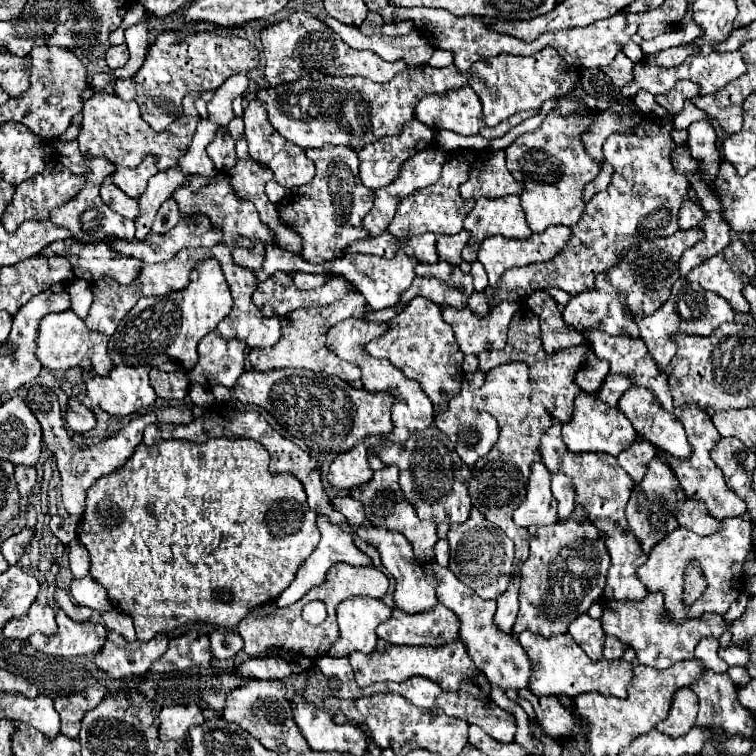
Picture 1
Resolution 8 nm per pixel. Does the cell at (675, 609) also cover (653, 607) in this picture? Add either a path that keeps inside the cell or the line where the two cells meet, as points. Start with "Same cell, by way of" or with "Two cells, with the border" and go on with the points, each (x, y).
Two cells, with the border (649, 592), (662, 593), (664, 607), (666, 608), (664, 619), (669, 622), (686, 622), (706, 613), (719, 613), (723, 615)

